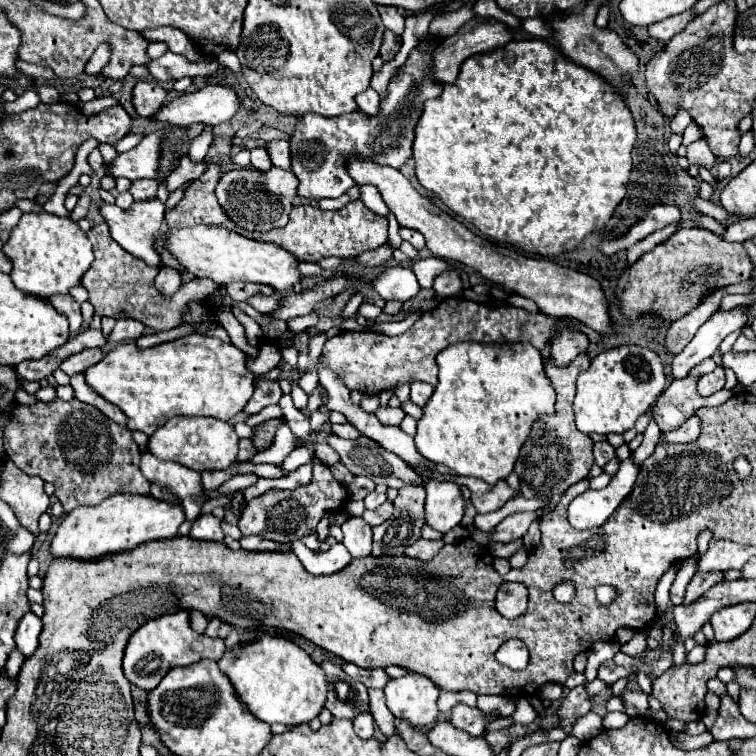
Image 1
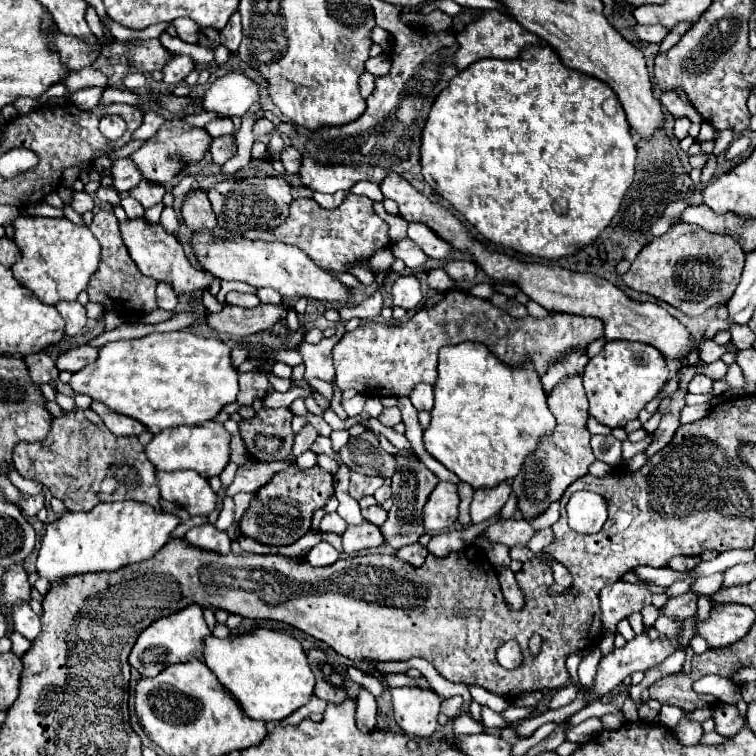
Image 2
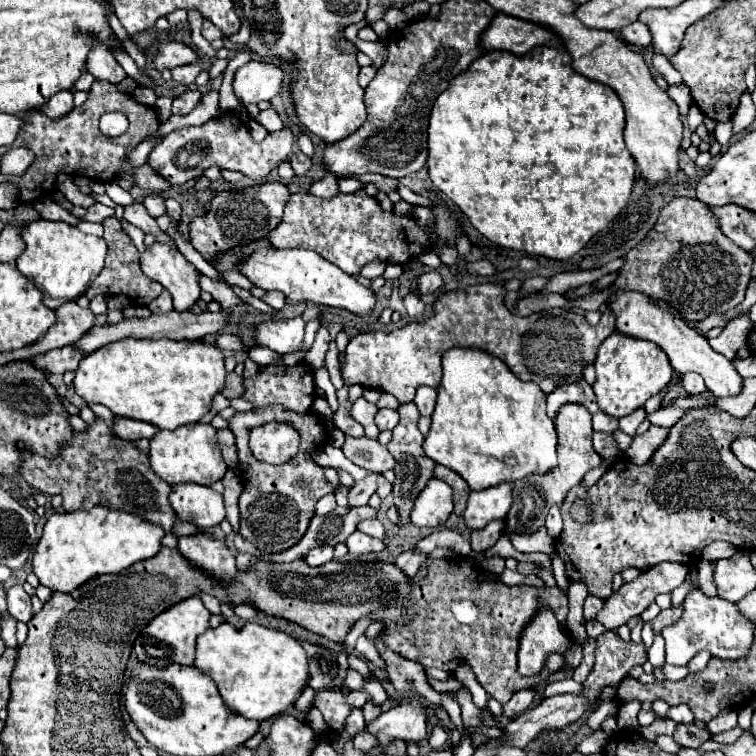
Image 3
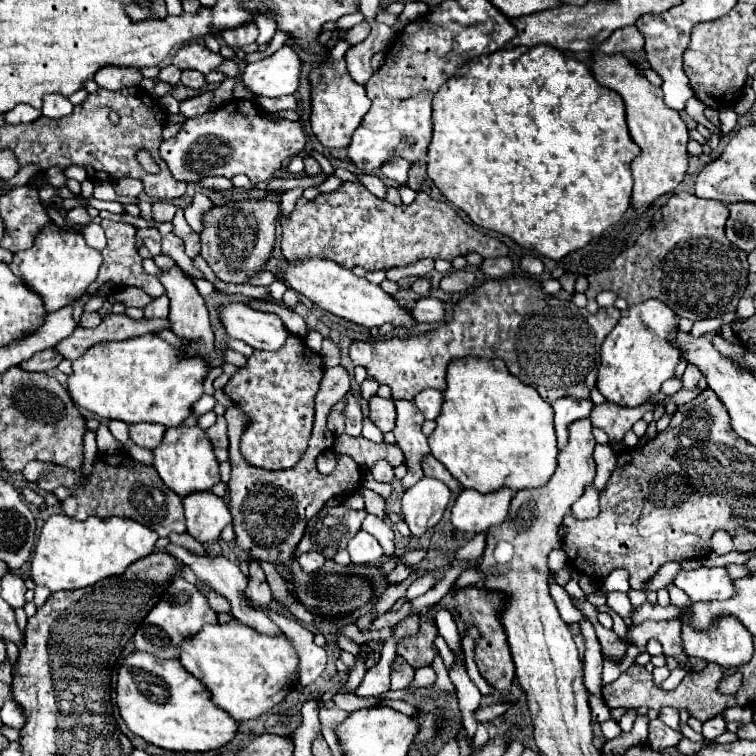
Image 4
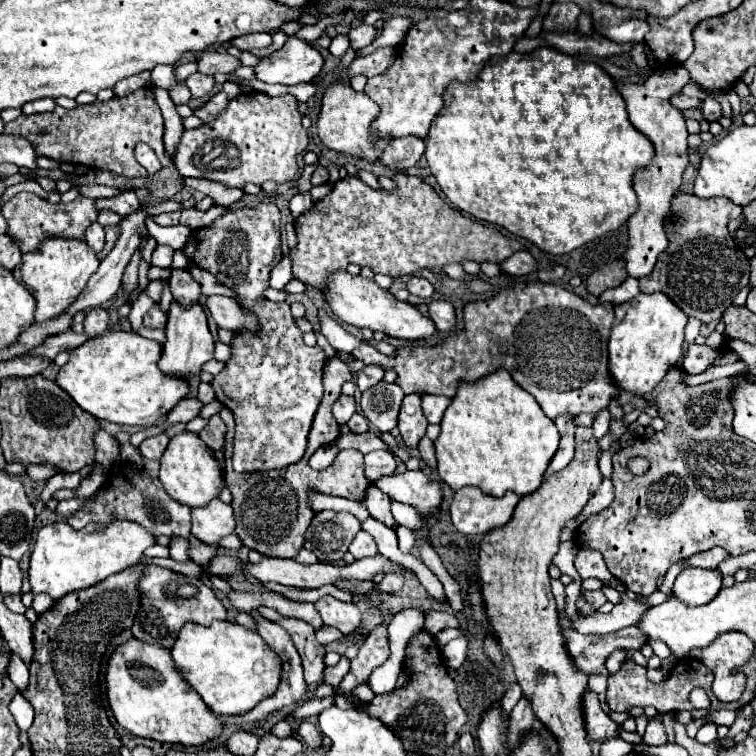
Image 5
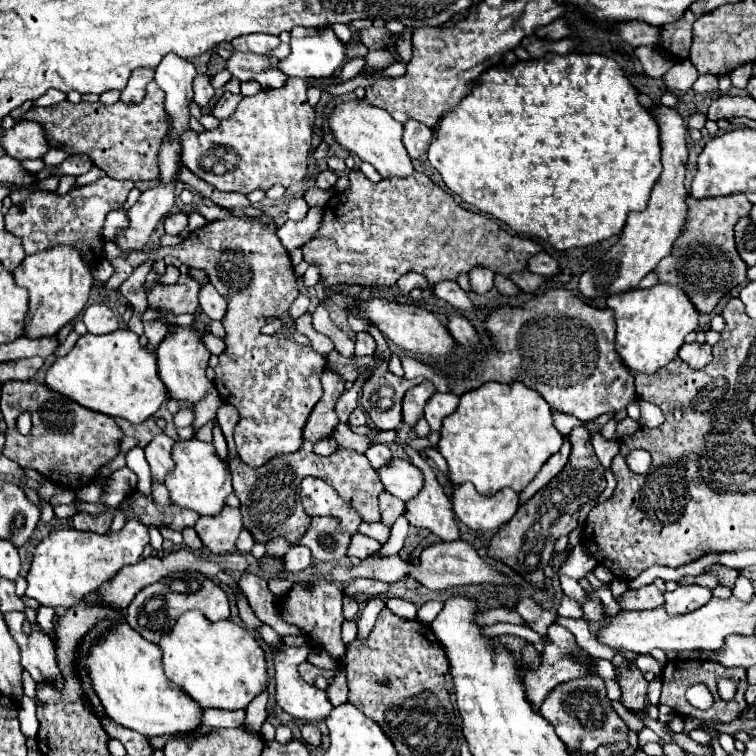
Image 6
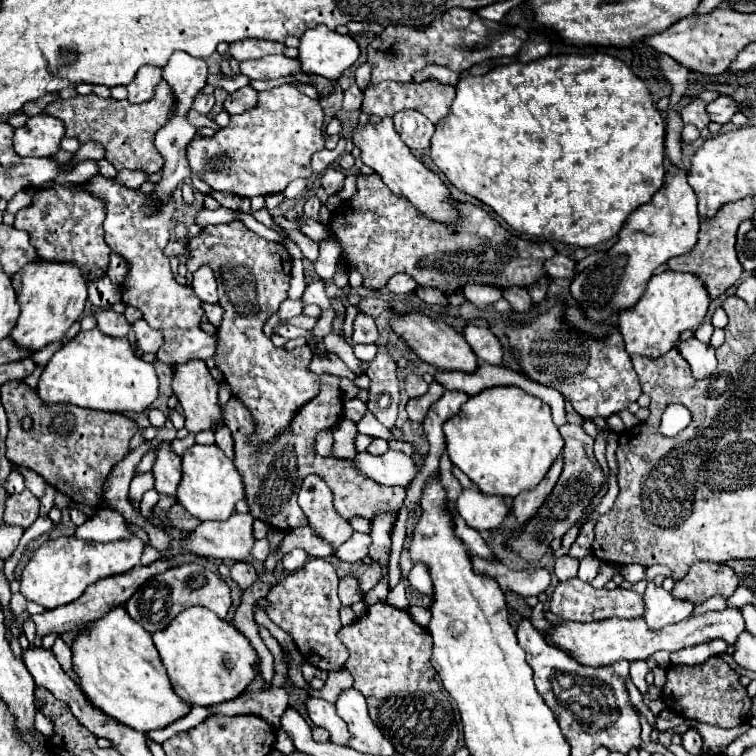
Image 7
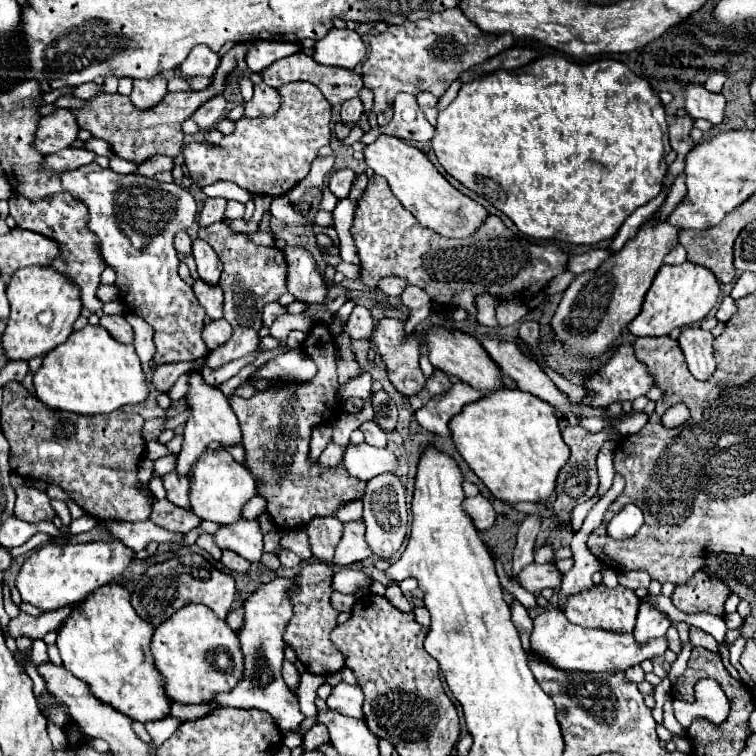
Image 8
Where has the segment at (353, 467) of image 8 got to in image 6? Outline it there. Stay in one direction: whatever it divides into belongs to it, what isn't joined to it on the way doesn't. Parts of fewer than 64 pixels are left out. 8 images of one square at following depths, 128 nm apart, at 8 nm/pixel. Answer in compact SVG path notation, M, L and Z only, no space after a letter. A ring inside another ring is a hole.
M394 458L392 464L386 464L384 468L380 468L378 476L380 476L384 488L392 496L396 496L404 502L418 496L424 486L422 472L416 466L412 466L408 460L400 460L400 458Z

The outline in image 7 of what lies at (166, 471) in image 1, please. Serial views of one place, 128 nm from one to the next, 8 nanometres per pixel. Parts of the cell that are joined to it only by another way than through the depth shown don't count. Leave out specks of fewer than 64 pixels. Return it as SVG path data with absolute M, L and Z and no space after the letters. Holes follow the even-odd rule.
M234 512L224 522L200 522L198 528L182 540L182 546L198 556L220 560L244 560L254 546L250 514Z

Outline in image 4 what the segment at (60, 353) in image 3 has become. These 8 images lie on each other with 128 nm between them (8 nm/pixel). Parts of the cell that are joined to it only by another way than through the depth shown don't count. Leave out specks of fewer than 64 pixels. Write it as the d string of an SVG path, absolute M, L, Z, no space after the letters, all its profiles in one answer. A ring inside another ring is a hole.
M48 348L48 350L36 352L30 360L20 362L20 368L28 370L28 372L48 372L48 370L56 368L60 362L62 362L62 354L58 354L54 348Z

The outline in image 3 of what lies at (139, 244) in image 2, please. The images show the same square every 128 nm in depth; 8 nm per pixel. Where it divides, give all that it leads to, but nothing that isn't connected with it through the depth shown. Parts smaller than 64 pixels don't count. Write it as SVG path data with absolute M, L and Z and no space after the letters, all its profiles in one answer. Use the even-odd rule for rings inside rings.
M154 242L140 254L142 272L160 282L174 298L174 310L184 312L200 298L200 272L170 244ZM238 270L220 272L220 275L223 278L224 282L232 284L232 286L240 286L240 288L244 288L244 290L252 288L252 286L248 284L248 280L244 280L244 276L240 276L240 274L238 274Z

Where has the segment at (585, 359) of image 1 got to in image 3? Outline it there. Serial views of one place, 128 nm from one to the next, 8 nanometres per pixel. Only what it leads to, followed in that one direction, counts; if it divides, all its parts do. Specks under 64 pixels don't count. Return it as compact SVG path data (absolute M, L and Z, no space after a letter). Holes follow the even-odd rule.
M564 404L556 414L556 432L558 432L558 464L552 472L530 474L514 482L514 502L506 516L506 532L536 532L544 524L548 510L554 504L562 504L566 492L580 484L584 474L602 464L602 458L592 448L592 414L580 404Z

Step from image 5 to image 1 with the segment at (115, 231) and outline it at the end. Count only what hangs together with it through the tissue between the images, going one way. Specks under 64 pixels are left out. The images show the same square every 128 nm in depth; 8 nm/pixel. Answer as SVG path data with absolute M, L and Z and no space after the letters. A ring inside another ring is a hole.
M102 222L94 228L90 228L86 232L86 236L90 238L92 242L92 248L94 248L94 262L90 266L90 270L82 276L82 286L88 290L88 302L94 306L94 318L90 322L90 326L68 340L68 344L64 344L64 348L58 348L52 358L50 356L44 356L44 360L26 360L22 364L16 366L16 372L30 380L30 382L38 382L46 376L50 376L58 364L62 364L68 356L72 354L78 354L82 350L88 350L88 348L100 348L106 340L102 336L102 330L100 330L100 320L104 316L112 316L112 318L134 318L138 322L142 322L144 326L150 326L154 328L156 332L164 332L164 330L170 330L170 328L176 328L180 324L180 290L172 296L164 296L162 292L148 292L150 286L154 286L154 278L158 274L156 268L148 266L144 260L128 254L124 248L120 248L110 232L108 232L108 226ZM50 360L54 360L56 366L50 366Z

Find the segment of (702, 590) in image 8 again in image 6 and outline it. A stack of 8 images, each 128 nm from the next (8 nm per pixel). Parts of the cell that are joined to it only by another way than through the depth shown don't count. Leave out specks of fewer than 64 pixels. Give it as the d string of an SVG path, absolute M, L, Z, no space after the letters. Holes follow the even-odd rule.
M714 566L714 568L708 570L708 574L718 576L720 584L726 584L728 588L732 588L736 578L738 578L738 570L732 570L732 568L726 568L726 566Z

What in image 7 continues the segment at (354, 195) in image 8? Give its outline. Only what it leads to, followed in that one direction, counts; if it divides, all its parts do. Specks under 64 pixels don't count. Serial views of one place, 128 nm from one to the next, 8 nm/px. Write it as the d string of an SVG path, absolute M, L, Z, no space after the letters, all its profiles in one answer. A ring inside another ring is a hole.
M349 174L344 180L344 186L342 190L337 194L339 198L344 200L350 200L357 190L357 175Z

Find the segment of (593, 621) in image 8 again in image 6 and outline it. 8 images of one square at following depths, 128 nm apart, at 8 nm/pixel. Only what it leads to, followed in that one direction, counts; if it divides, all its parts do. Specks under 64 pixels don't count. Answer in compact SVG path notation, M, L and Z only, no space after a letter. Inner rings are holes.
M557 570L558 576L560 578L560 586L570 598L574 598L576 602L580 602L580 604L584 604L584 600L586 600L586 594L584 594L584 590L580 588L580 584L576 582L576 580L572 580L572 578L568 578L568 576L564 576L559 570ZM642 586L640 590L626 590L618 604L622 610L652 610L664 604L664 594L654 586Z

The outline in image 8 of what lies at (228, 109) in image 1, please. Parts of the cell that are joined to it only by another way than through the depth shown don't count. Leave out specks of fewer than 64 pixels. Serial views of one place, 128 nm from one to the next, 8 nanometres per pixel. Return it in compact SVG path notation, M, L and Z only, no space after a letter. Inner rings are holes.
M332 28L324 38L316 40L312 58L322 66L352 70L366 56L366 46L354 30Z

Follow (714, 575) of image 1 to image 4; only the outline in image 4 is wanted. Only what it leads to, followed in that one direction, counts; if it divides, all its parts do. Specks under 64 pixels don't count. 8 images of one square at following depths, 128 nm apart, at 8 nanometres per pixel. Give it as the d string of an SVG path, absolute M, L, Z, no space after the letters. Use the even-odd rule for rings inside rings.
M644 620L642 624L632 626L628 636L640 650L646 648L650 638L656 638L662 644L666 656L680 656L680 626L680 620Z

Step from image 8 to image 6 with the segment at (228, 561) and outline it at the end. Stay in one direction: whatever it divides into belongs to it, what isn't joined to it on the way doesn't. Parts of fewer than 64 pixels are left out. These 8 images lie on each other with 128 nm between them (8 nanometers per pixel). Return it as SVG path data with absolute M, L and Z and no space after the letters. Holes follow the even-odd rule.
M244 572L238 586L242 588L244 596L248 598L250 608L254 610L256 618L268 626L272 626L282 636L302 636L302 630L298 626L288 624L276 610L276 596L268 590L268 584L264 578Z

